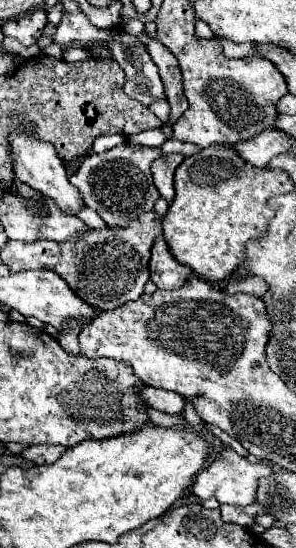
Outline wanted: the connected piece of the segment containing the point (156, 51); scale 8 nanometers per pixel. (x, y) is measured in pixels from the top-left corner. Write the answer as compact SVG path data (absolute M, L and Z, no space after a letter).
M142 33L142 35L138 35L138 41L146 47L146 51L150 53L152 61L156 63L156 67L160 71L160 77L164 83L164 93L170 103L170 119L160 129L166 133L166 137L172 137L172 125L188 109L188 101L182 93L182 73L180 73L178 61L156 37L148 37L146 33Z

